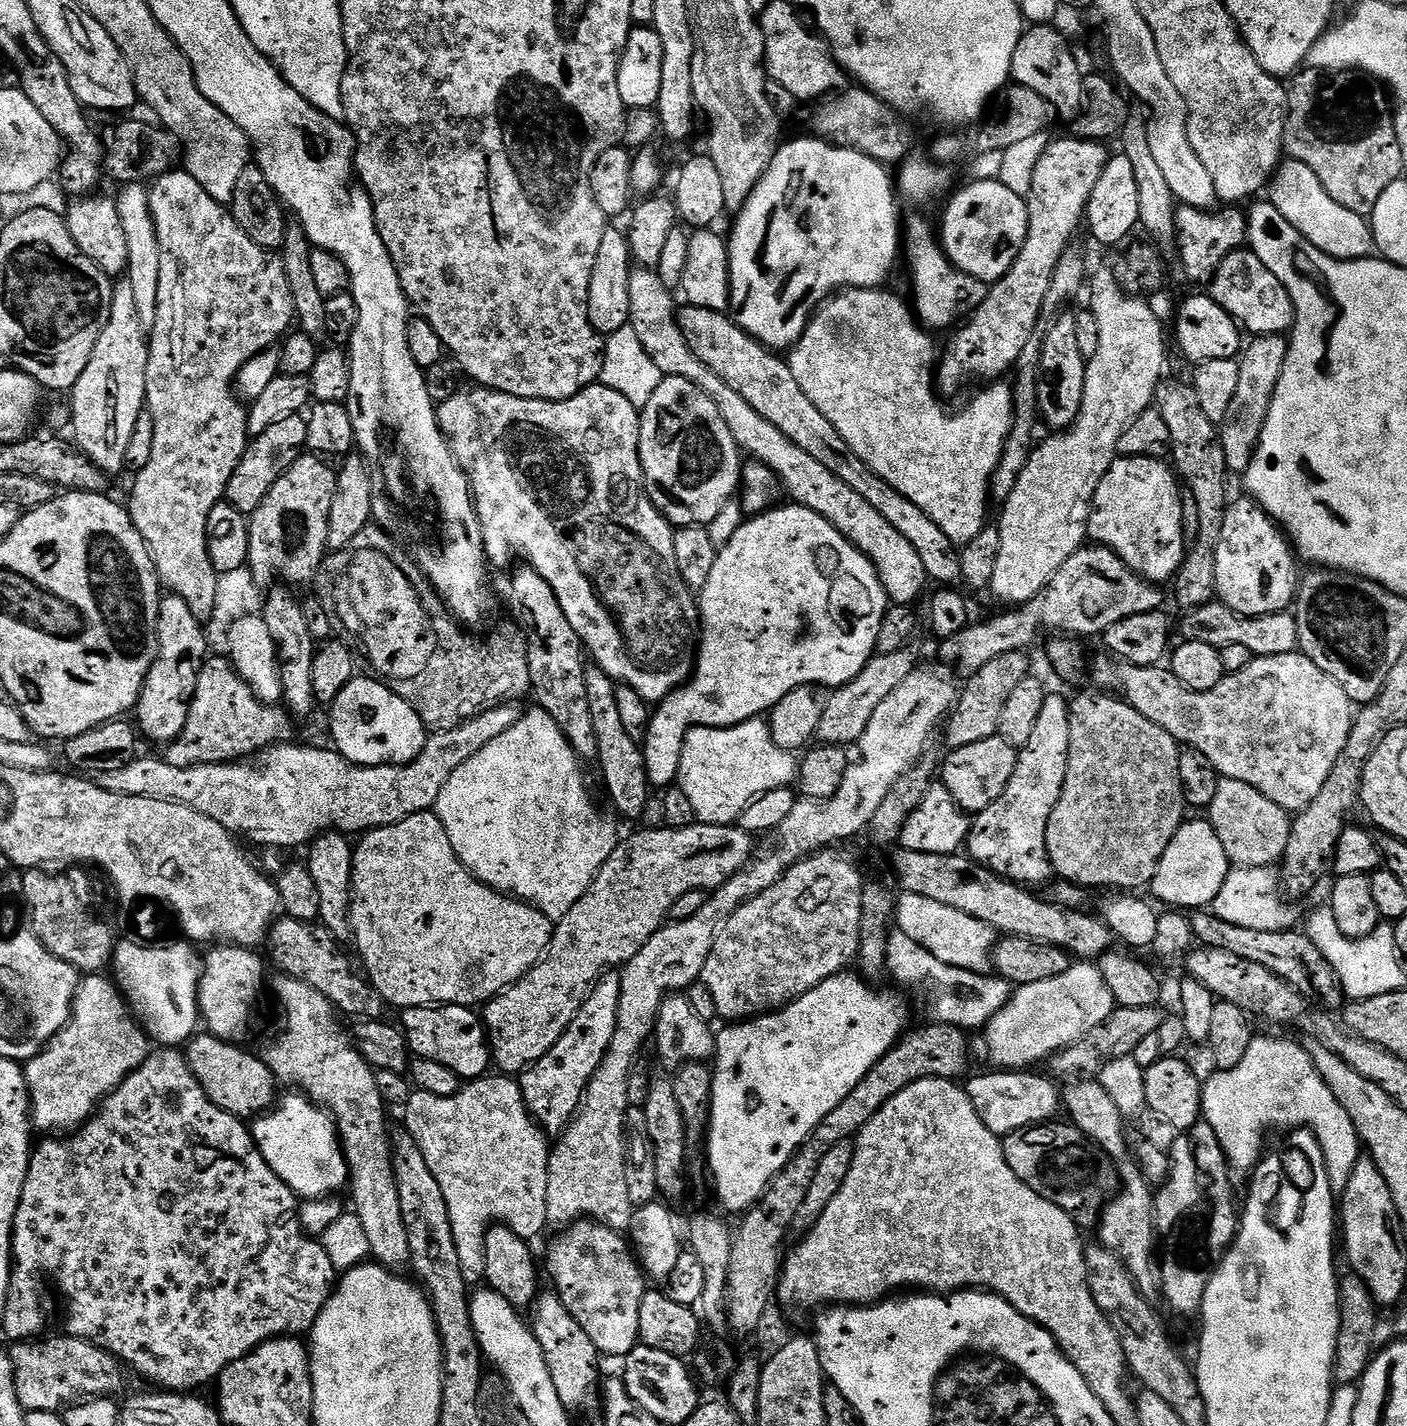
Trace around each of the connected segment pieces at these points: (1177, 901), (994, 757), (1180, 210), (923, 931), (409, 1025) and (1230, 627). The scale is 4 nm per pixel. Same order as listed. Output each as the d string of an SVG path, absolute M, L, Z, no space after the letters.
M1188 818L1180 825L1178 834L1170 838L1170 846L1166 846L1166 854L1162 854L1156 867L1150 892L1168 904L1164 906L1176 910L1204 910L1218 898L1218 890L1222 890L1222 882L1226 882L1229 871L1228 855L1222 850L1222 842L1218 842L1218 834L1211 823L1204 818Z
M997 734L982 742L974 742L974 746L953 748L947 754L944 764L942 760L942 783L963 812L975 814L986 810L986 806L1006 790L1006 782L1010 782L1010 774L1014 774L1018 752L1010 741Z
M1180 206L1176 209L1175 239L1180 240L1180 264L1196 284L1207 285L1230 253L1245 247L1248 238L1248 217L1241 212L1220 212Z
M901 891L896 902L894 924L895 927L902 930L902 934L914 938L914 942L918 942L918 946L930 950L930 954L934 954L934 958L946 962L946 966L958 966L962 970L985 974L993 971L992 954L998 939L997 930L970 914L964 914L962 910L954 910L954 906L942 906L942 902L934 902L934 898L922 898L922 894Z
M441 1004L431 1008L406 1008L399 1013L399 1027L408 1042L413 1057L421 1056L430 1062L442 1062L460 1075L461 1081L481 1079L492 1064L490 1041L483 1019L471 1007L463 1004Z
M1213 602L1203 604L1201 608L1194 608L1183 613L1184 625L1179 625L1178 632L1184 640L1206 642L1215 648L1226 646L1246 646L1253 657L1277 656L1297 651L1300 646L1298 626L1295 615L1291 611L1275 612L1265 616L1243 616L1230 610L1225 604Z

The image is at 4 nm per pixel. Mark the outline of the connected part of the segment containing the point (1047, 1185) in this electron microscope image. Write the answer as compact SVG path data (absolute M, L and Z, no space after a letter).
M1056 1123L1032 1124L1003 1137L1006 1162L1026 1186L1043 1192L1046 1202L1054 1202L1054 1206L1070 1214L1077 1225L1095 1225L1104 1207L1122 1187L1117 1161L1071 1123Z

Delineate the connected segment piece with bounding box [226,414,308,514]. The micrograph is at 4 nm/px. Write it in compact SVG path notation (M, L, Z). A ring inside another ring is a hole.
M303 415L287 416L262 430L262 434L251 437L247 441L242 458L234 470L228 483L226 503L234 506L234 510L251 514L262 506L262 498L270 494L270 486L290 470L290 466L298 457L304 455L308 447L308 422Z

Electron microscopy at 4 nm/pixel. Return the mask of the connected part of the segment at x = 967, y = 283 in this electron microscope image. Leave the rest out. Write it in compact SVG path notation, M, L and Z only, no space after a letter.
M912 220L909 224L907 221L906 256L907 252L912 259L910 284L914 292L916 288L914 311L921 325L929 329L948 327L951 329L957 322L963 321L965 317L975 312L976 307L983 302L986 291L984 281L958 270L948 261L948 255L945 254L937 233L926 221Z

